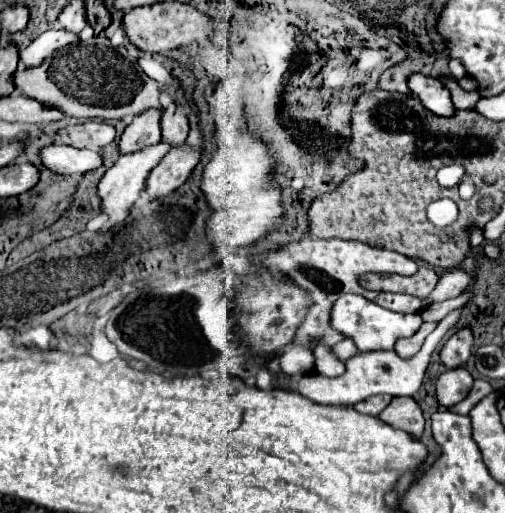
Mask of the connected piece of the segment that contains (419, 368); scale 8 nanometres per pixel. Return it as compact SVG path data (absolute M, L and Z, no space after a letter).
M453 309L451 313L447 313L437 323L437 329L425 339L425 345L421 347L421 351L411 359L401 359L401 357L397 357L395 351L389 351L389 353L359 353L357 357L347 361L347 371L339 377L323 377L319 373L305 375L299 381L299 391L307 399L311 399L315 403L323 403L323 405L331 405L331 403L335 403L335 405L355 405L355 403L359 403L359 401L363 401L371 395L379 395L379 393L387 393L387 395L393 395L393 397L415 395L417 389L423 383L423 375L425 375L427 365L429 365L431 353L441 343L445 333L451 327L457 325L459 317L461 317L461 309Z

